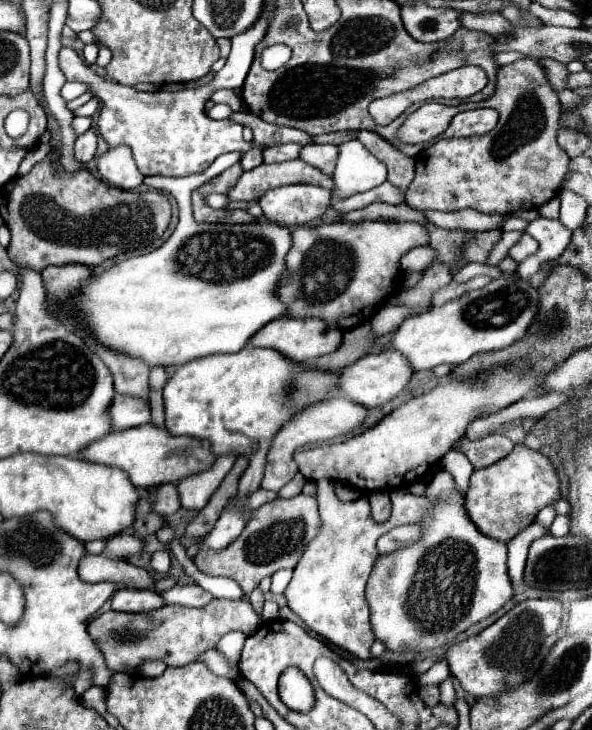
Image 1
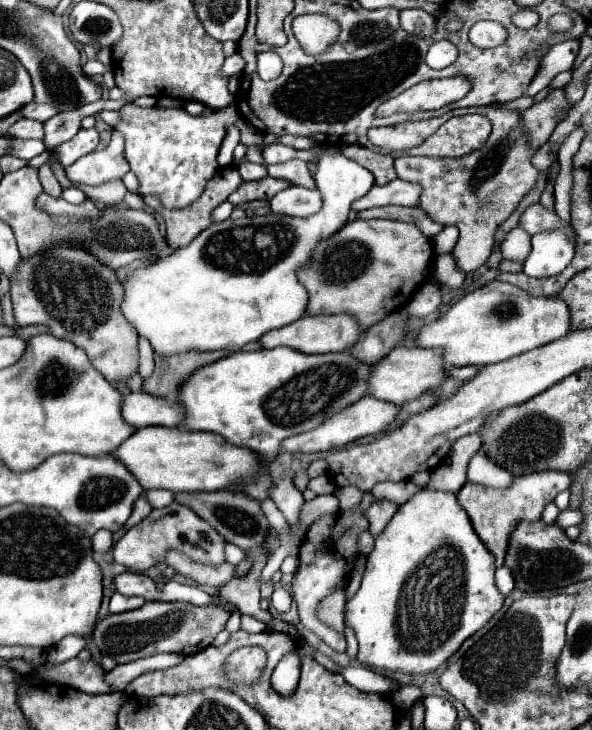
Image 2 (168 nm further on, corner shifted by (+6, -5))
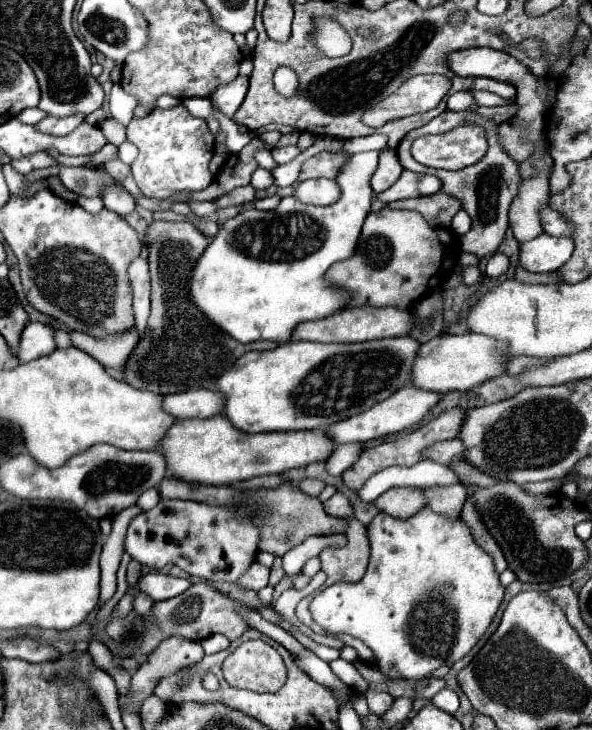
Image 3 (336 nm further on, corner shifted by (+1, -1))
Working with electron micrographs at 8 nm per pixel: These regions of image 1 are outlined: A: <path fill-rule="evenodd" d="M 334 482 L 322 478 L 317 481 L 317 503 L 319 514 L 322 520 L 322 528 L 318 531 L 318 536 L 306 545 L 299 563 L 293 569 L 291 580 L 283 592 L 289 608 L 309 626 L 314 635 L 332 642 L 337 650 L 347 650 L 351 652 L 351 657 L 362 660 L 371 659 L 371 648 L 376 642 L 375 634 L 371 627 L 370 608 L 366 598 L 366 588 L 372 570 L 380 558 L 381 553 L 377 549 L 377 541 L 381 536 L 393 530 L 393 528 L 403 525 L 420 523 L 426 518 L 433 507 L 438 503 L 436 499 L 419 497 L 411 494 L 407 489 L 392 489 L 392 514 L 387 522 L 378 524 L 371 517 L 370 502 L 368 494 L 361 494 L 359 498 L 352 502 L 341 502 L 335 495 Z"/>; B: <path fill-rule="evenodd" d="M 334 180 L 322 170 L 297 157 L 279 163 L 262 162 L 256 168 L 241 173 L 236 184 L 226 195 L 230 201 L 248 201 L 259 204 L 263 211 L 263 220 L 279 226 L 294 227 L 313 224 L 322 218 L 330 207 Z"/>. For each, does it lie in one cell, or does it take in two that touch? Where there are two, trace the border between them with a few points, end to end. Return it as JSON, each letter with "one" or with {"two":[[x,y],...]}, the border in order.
{"A":"one","B":{"two":[[331,191],[320,185],[297,182],[267,189],[254,201]]}}

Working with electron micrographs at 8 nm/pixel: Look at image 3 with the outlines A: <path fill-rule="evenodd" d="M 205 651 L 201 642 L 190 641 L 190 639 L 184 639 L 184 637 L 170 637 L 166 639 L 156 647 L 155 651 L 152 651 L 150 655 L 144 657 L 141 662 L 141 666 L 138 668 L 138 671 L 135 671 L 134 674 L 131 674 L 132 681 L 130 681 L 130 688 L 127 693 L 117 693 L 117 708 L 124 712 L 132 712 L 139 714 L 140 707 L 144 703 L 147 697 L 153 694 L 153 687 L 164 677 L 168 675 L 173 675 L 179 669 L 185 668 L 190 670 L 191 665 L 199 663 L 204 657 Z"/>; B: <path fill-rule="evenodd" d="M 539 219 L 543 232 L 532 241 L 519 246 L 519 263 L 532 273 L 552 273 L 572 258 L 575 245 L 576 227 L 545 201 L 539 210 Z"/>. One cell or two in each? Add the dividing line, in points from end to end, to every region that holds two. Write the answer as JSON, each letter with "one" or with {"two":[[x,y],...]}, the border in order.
{"A":"one","B":{"two":[[543,232],[553,236],[572,238]]}}

